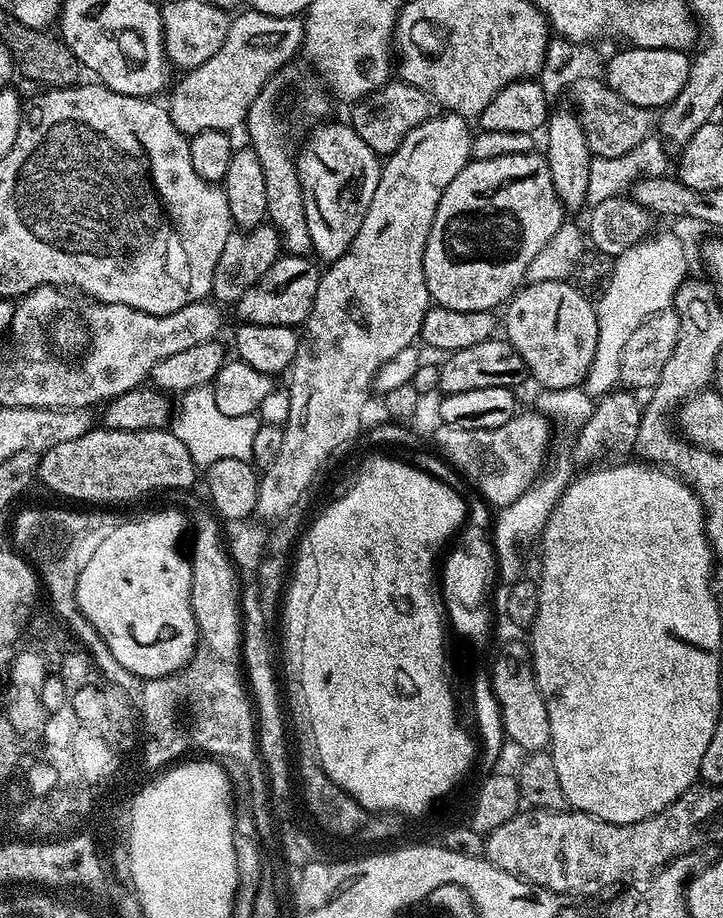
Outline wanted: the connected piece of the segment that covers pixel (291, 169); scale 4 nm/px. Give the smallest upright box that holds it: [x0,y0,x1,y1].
[246,67,330,257]

